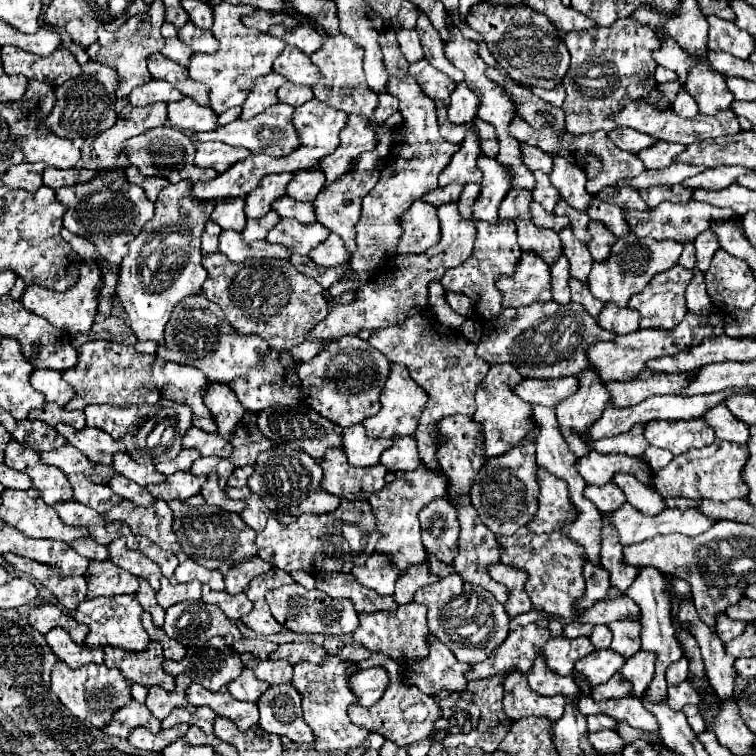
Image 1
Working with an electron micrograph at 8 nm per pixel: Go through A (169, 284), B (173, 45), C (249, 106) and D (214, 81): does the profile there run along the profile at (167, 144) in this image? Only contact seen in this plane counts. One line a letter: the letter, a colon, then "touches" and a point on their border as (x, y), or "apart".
A: touches (181, 180)
B: apart
C: apart
D: apart

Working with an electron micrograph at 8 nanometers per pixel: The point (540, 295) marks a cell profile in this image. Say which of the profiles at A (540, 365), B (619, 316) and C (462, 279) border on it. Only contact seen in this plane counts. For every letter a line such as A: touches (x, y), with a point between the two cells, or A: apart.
A: touches (527, 305)
B: apart
C: touches (505, 274)

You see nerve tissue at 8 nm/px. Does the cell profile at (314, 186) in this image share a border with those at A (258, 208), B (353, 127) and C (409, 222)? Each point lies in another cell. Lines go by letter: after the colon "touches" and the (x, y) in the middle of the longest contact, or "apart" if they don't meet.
A: touches (288, 183)
B: touches (324, 175)
C: apart

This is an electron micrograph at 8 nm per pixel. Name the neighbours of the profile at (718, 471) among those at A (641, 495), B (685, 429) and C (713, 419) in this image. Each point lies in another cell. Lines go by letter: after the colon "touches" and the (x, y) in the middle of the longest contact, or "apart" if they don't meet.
A: touches (657, 491)
B: touches (696, 447)
C: touches (731, 442)

